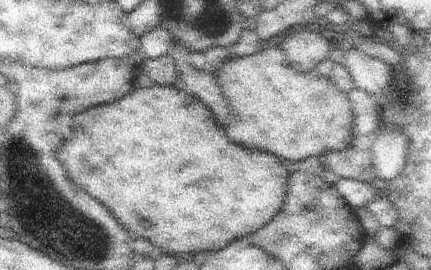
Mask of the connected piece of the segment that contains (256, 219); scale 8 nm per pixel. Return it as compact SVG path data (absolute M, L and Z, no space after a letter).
M136 86L118 102L76 114L74 138L58 148L56 158L66 166L72 182L112 210L132 240L148 238L162 248L162 254L220 252L240 238L250 238L278 216L286 202L290 174L280 158L234 144L226 136L226 124L218 124L210 106L186 90L176 90L176 86Z

